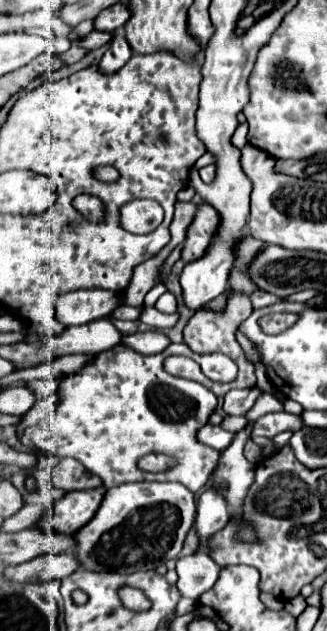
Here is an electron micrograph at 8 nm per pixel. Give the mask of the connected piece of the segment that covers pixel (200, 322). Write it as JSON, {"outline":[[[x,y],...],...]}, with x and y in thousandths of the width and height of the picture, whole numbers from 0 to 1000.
{"outline":[[[752,374],[746,384],[734,387],[734,403],[722,403],[722,425],[709,425],[709,441],[703,441],[703,456],[722,460],[722,466],[697,475],[697,491],[685,498],[642,498],[636,491],[612,491],[581,504],[581,510],[563,520],[563,542],[581,548],[587,558],[606,558],[606,561],[679,558],[728,577],[728,596],[722,596],[716,605],[636,605],[630,609],[636,618],[648,618],[667,631],[679,631],[709,615],[771,615],[771,612],[783,612],[777,580],[765,574],[752,574],[746,558],[734,555],[734,545],[716,536],[716,523],[771,498],[771,482],[758,475],[758,466],[771,460],[783,460],[783,453],[771,453],[771,447],[758,447],[758,441],[746,441],[746,434],[734,434],[728,425],[734,425],[734,415],[746,415],[746,409],[758,409],[758,403],[771,403],[771,396],[795,396],[795,390],[807,390],[807,387],[783,384],[783,377],[771,377],[771,374]]]}

